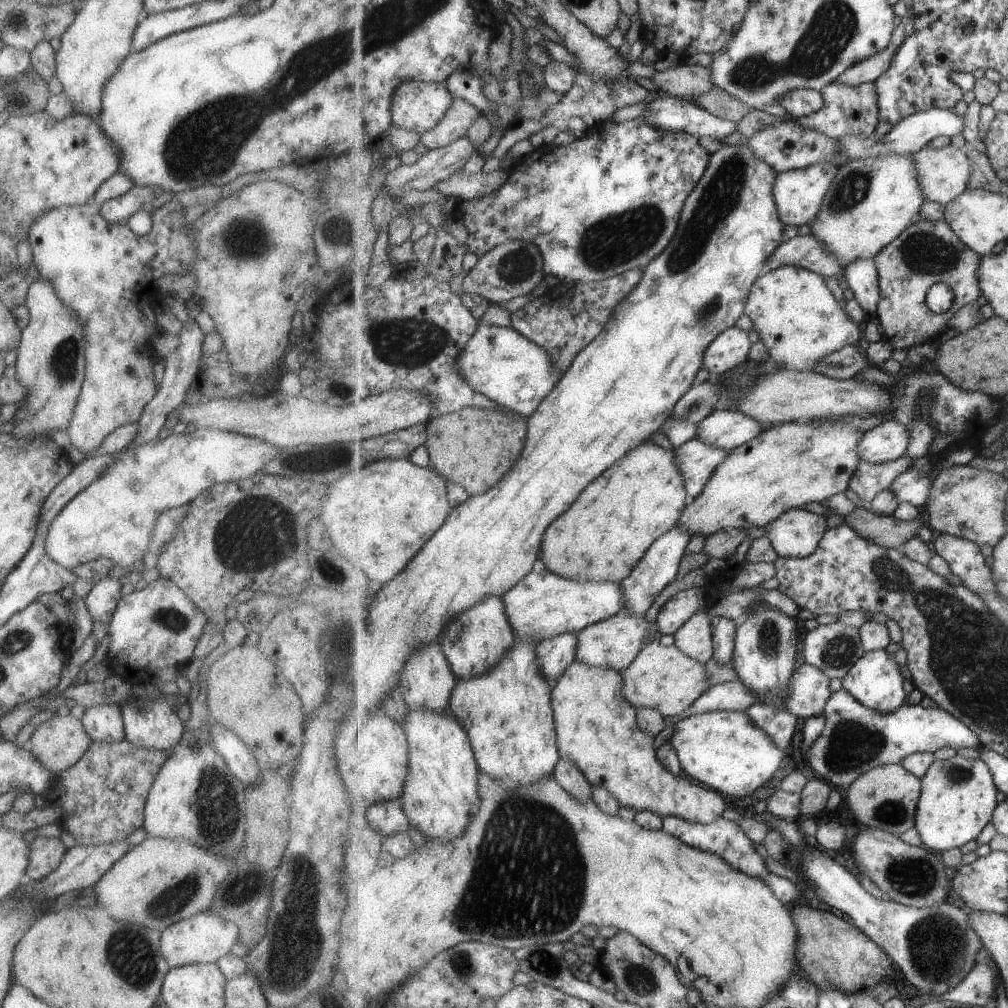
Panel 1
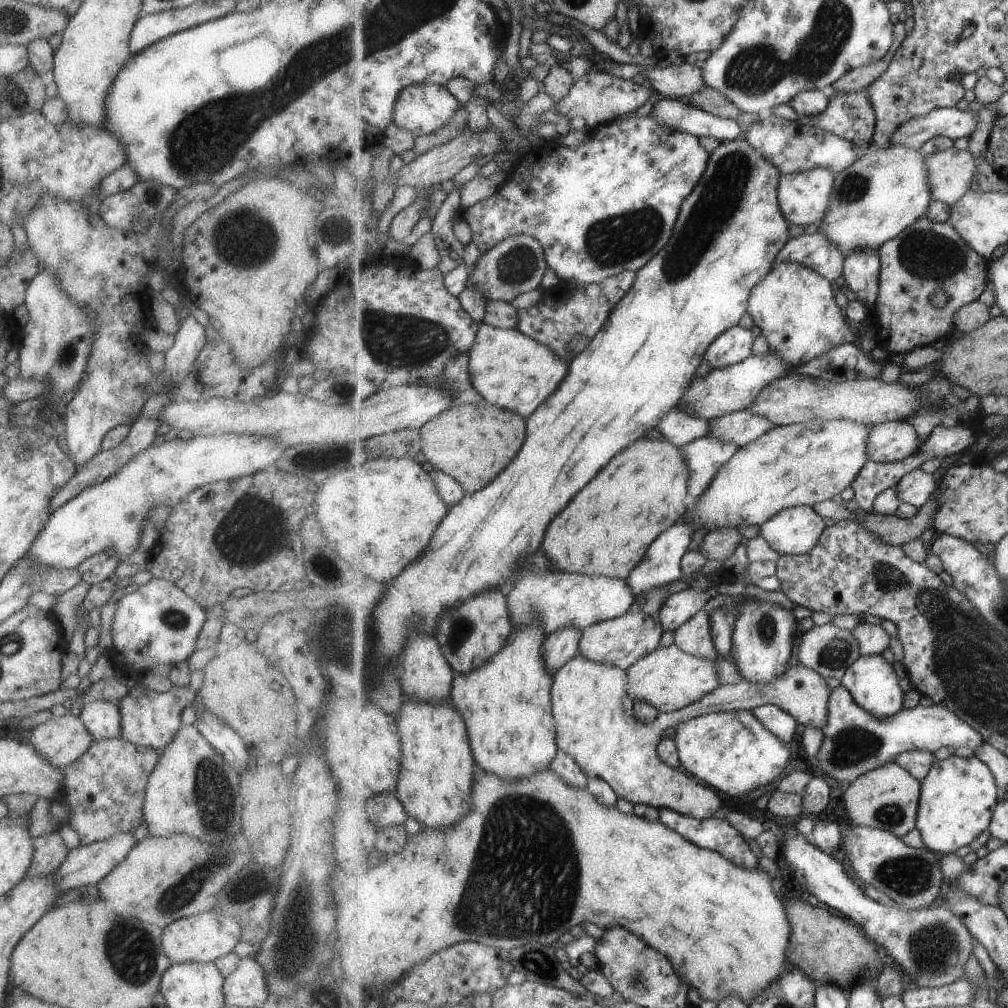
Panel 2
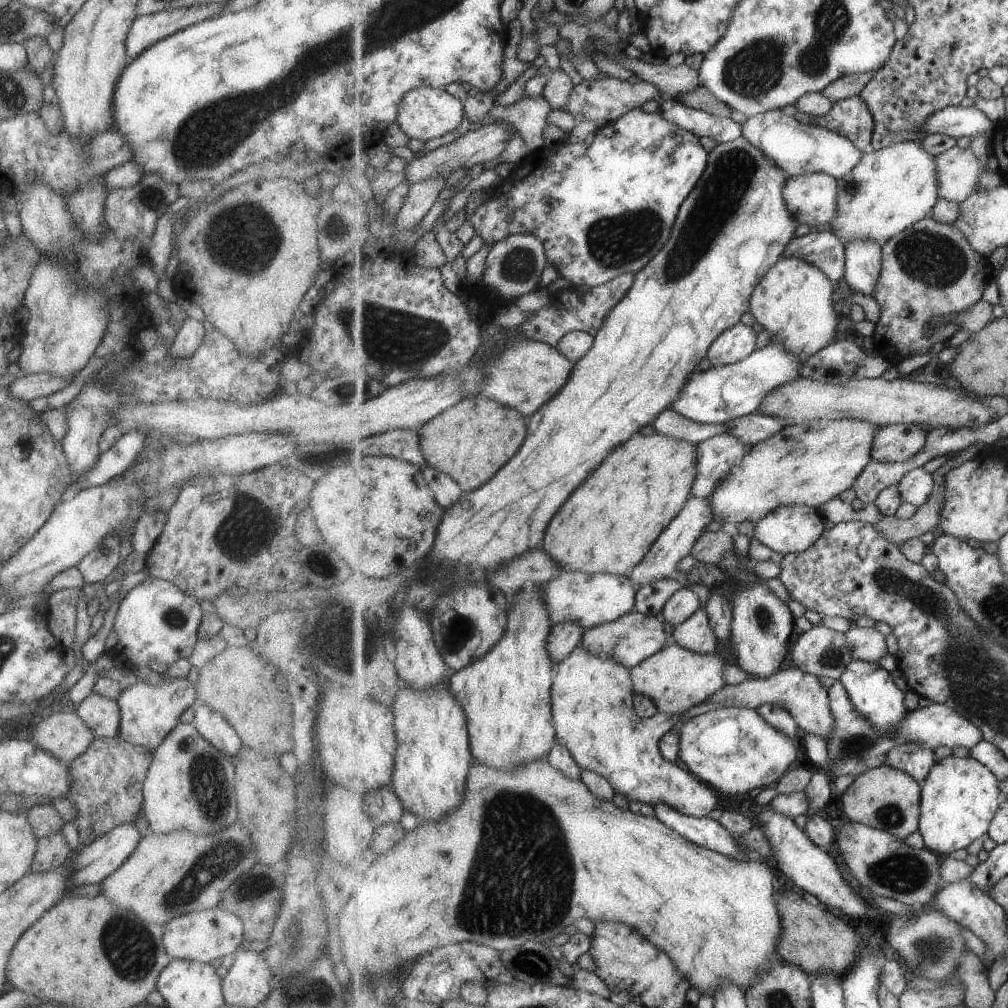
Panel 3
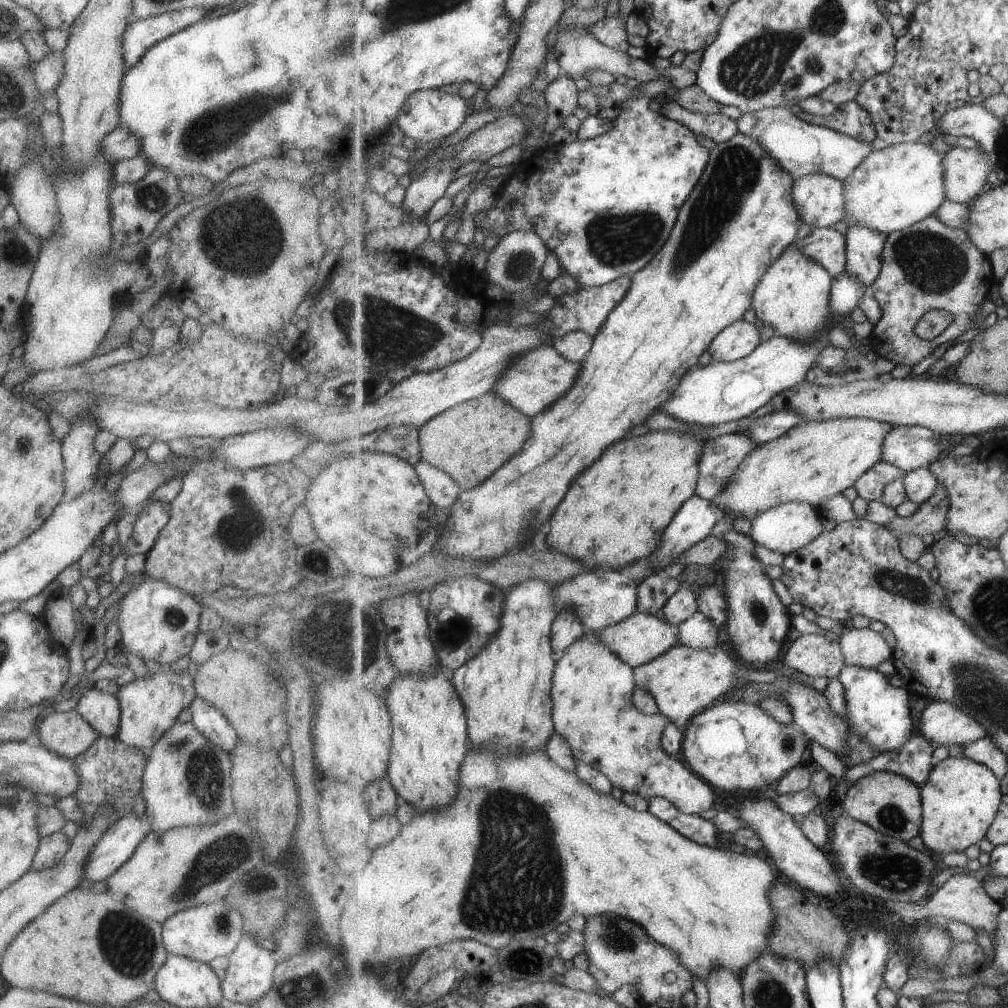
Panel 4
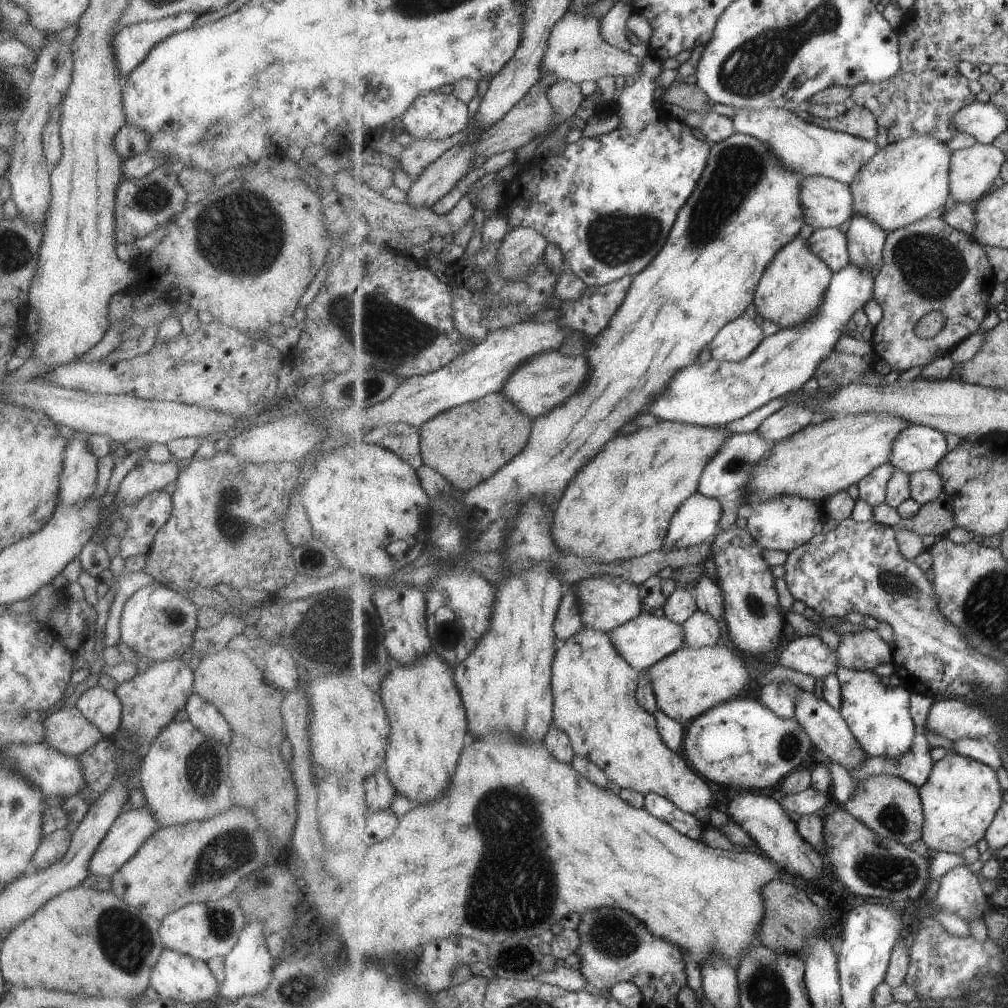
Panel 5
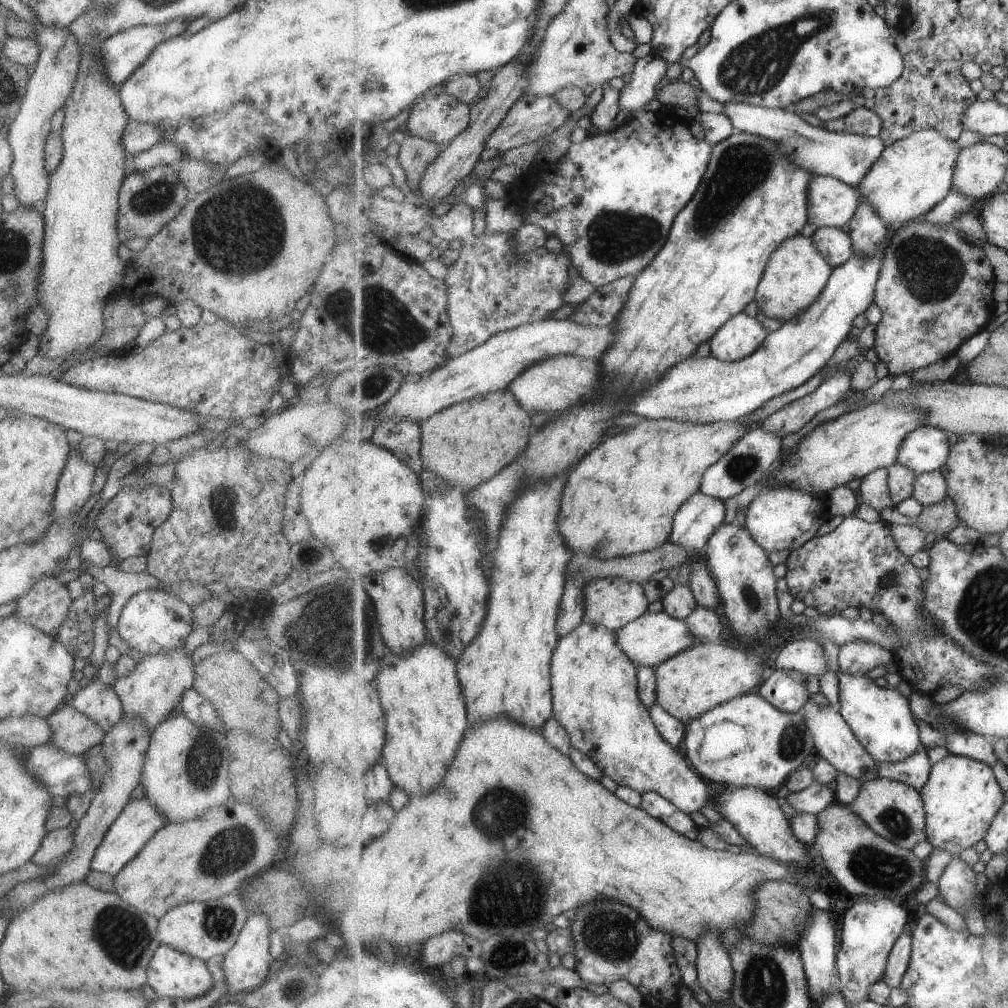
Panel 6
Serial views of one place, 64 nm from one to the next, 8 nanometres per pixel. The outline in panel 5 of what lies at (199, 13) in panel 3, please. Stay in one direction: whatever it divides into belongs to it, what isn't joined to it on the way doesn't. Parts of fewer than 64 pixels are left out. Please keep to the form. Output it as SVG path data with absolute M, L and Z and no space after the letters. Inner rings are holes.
M185 12L159 20L137 22L117 30L111 40L111 50L119 76L125 78L157 42L189 29L198 16L193 12Z

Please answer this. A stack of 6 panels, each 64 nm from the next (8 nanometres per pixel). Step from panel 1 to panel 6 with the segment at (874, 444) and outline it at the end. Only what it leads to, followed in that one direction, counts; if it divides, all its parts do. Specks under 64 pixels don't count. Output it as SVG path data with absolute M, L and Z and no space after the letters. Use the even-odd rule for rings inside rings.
M924 425L905 438L897 456L897 463L923 474L945 466L951 452L948 432Z

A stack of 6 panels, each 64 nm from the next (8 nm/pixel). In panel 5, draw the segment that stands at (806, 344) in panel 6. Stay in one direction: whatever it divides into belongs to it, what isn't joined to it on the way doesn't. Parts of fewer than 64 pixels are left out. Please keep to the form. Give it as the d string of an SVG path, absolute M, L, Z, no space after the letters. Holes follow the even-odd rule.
M849 263L841 272L836 272L832 276L828 293L825 294L825 300L821 304L819 312L815 318L805 322L803 326L793 326L793 328L784 328L768 337L752 352L747 358L740 361L719 362L715 357L709 361L695 362L691 366L685 366L673 382L665 388L663 394L657 396L653 406L649 406L649 413L659 416L661 421L679 421L689 425L699 425L704 427L725 427L730 422L739 420L759 407L765 406L768 402L782 397L786 393L794 393L805 386L817 372L819 364L836 350L836 344L839 338L843 336L845 327L853 326L853 316L857 310L864 309L869 300L873 300L873 290L876 281L876 274L871 270L861 270L859 266Z

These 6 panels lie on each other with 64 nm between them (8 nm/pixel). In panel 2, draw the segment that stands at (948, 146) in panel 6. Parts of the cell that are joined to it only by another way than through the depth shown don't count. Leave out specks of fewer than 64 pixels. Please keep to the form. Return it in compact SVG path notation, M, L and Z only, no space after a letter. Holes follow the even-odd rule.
M891 145L888 149L875 149L872 153L857 159L849 168L836 175L836 185L832 192L829 212L819 222L820 230L831 242L835 242L845 256L857 250L879 250L885 242L897 238L901 232L925 216L929 204L933 202L933 192L929 184L928 158L920 150L907 146Z

